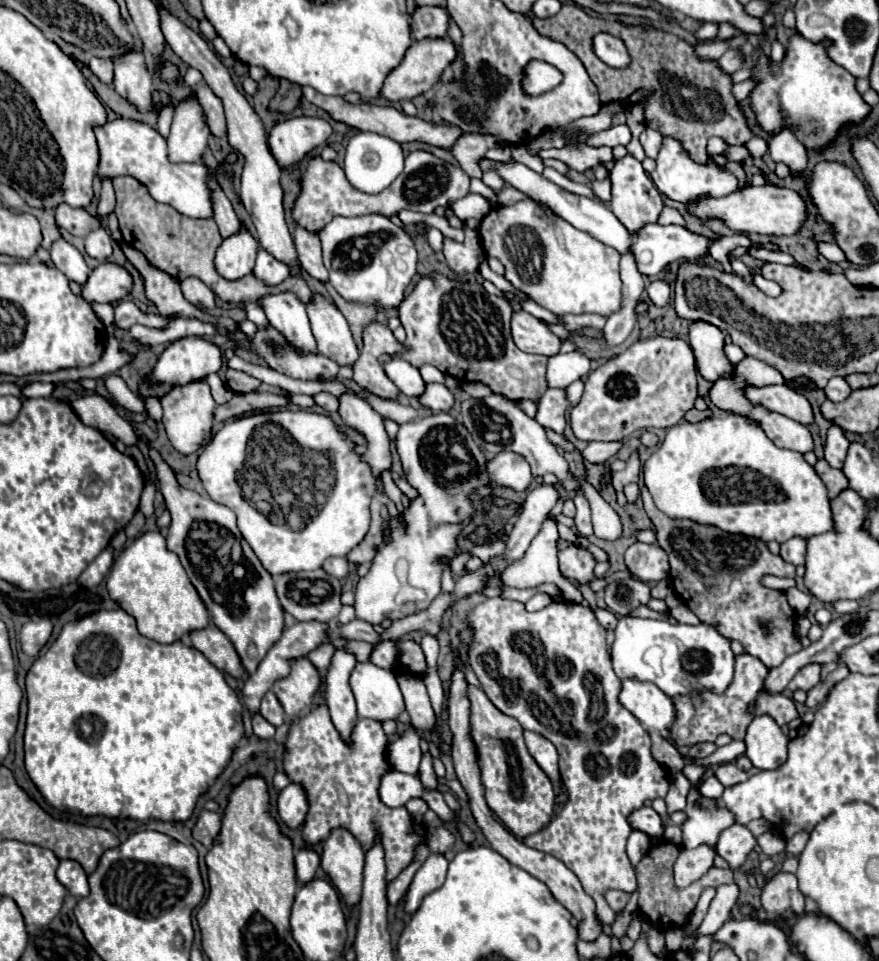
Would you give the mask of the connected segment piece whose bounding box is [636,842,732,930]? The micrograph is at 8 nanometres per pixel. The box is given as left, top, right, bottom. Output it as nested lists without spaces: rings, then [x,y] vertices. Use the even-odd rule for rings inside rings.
[[[658,842],[650,848],[650,852],[638,862],[636,866],[636,876],[638,876],[638,914],[642,914],[652,926],[668,930],[668,928],[682,928],[688,924],[688,918],[692,910],[698,904],[698,898],[704,888],[708,886],[722,886],[732,882],[732,870],[720,870],[720,868],[710,868],[708,874],[704,874],[700,880],[692,882],[686,888],[676,888],[674,886],[674,874],[672,866],[680,854],[680,846],[672,842]]]

